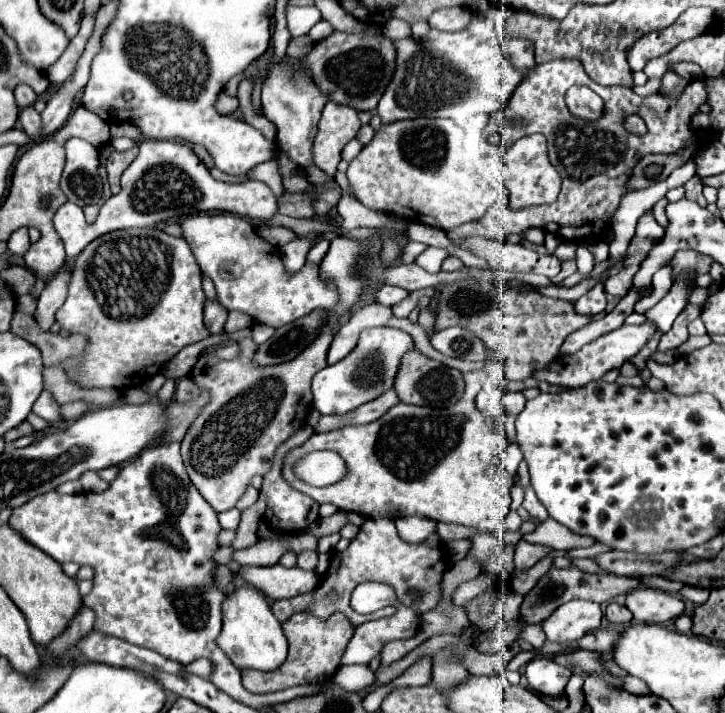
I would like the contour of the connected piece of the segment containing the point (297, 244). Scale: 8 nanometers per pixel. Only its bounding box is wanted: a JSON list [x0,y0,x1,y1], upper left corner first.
[280,238,314,272]

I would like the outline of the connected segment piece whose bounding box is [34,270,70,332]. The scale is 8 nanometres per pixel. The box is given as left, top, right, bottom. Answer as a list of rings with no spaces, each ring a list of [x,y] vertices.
[[[64,270],[64,272],[58,272],[52,280],[48,280],[46,288],[42,290],[40,298],[38,298],[38,306],[36,306],[36,312],[34,312],[34,318],[38,322],[38,326],[46,332],[50,332],[52,324],[54,324],[54,316],[58,312],[58,308],[64,304],[66,300],[66,288],[68,288],[68,276],[70,272]]]

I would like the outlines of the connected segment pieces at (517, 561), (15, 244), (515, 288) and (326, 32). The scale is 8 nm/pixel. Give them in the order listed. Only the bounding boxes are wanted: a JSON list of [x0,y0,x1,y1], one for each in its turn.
[[514,538,550,570],[8,228,30,256],[434,278,592,382],[309,20,334,42]]

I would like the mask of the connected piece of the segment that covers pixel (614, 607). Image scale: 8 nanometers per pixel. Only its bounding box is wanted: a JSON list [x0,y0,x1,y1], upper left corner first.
[606,602,632,624]

